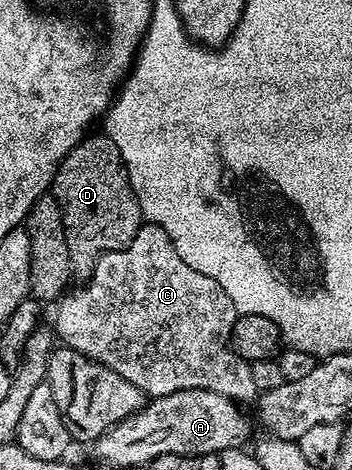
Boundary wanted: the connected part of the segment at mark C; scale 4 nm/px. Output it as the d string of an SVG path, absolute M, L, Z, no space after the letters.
M150 222L144 223L143 227L137 230L135 237L124 248L115 248L111 252L103 253L84 280L87 281L80 288L74 289L72 287L70 290L65 291L57 301L58 307L63 307L55 312L56 322L63 327L60 332L57 332L57 336L66 347L76 348L83 352L85 356L98 360L100 364L106 364L115 372L119 372L126 380L139 385L144 393L151 398L171 394L181 388L212 388L216 392L225 392L231 395L239 402L251 399L251 401L254 401L256 399L257 385L255 376L251 372L251 364L240 356L233 343L237 313L229 294L225 294L225 290L221 290L221 286L214 278L206 276L201 270L193 267L189 262L185 262L185 258L181 258L181 254L175 248L175 243L165 229Z

